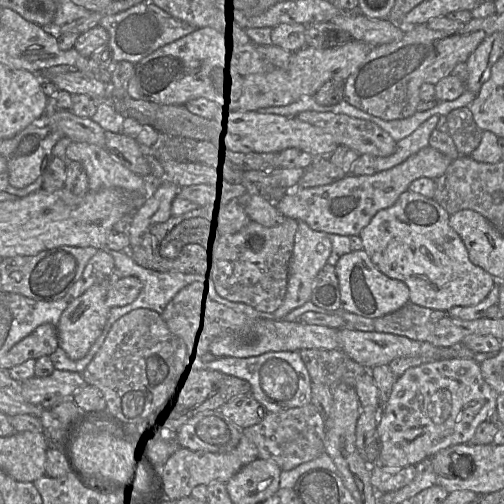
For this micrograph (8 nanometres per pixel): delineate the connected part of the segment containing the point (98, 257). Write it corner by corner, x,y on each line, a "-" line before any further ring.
98,250
86,264
82,276
69,288
63,299
69,303
78,298
90,287
109,278
112,271
112,256
106,251

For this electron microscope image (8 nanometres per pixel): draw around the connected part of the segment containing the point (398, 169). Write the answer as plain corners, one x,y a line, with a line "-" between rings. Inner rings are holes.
427,146
402,163
373,175
348,174
345,178
327,185
310,188
296,186
287,190
286,195
274,204
286,218
304,221
316,231
348,237
359,236
373,216
392,206
408,190
412,181
422,177
437,179
445,173
452,161
438,150

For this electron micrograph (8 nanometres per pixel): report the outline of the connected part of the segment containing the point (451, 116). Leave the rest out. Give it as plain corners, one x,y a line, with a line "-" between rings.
461,107
447,114
448,133
461,156
470,156
482,139
483,130
476,124
469,107

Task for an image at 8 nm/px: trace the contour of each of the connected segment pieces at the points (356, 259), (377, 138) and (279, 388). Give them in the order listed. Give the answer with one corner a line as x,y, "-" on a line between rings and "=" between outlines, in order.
352,250
339,258
335,265
339,280
342,309
358,316
376,319
401,309
409,302
408,286
384,275
364,250
=
303,111
296,116
299,120
321,128
324,132
330,134
340,145
346,145
360,155
371,154
375,157
386,157
393,154
396,150
396,141
377,124
359,118
350,117
345,114
336,114
333,112
=
267,351
249,357
228,357
211,354
177,353
177,364
209,365
225,374
232,375
249,382
253,397
261,403
267,413
282,411
289,408
302,407
312,400
312,380
299,351

